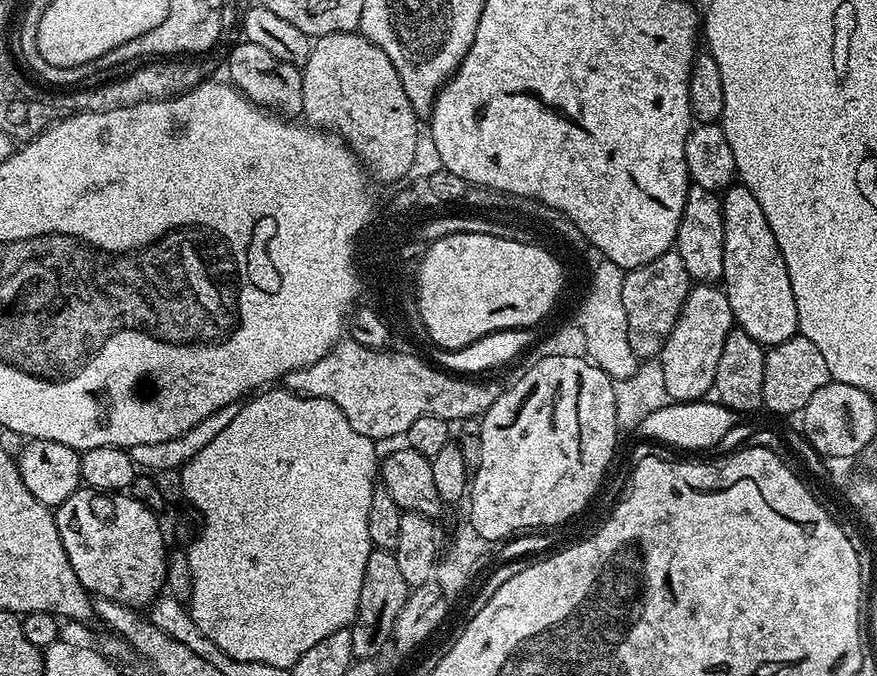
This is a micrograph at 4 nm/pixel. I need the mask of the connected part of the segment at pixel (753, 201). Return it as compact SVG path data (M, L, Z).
M739 182L723 189L724 209L724 267L723 287L728 294L735 327L742 329L754 342L771 346L781 344L797 335L798 306L794 302L794 290L790 286L790 274L786 274L786 262L782 250L778 250L778 238L758 206L758 198Z

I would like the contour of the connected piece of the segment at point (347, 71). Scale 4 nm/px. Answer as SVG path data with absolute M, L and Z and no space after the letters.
M360 32L319 36L313 41L310 56L301 67L301 72L302 114L311 127L333 131L343 137L348 147L360 157L361 163L375 179L377 176L384 182L392 182L409 172L418 154L420 116L413 110L413 104L406 97L406 90L402 87L394 64L380 47L374 46Z

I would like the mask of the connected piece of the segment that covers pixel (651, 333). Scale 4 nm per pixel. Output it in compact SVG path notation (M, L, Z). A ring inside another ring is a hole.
M675 250L654 258L654 262L646 262L646 266L631 269L625 275L622 306L626 310L630 350L634 350L637 358L659 357L670 330L674 330L674 322L678 322L678 314L686 302L689 287L686 265Z

